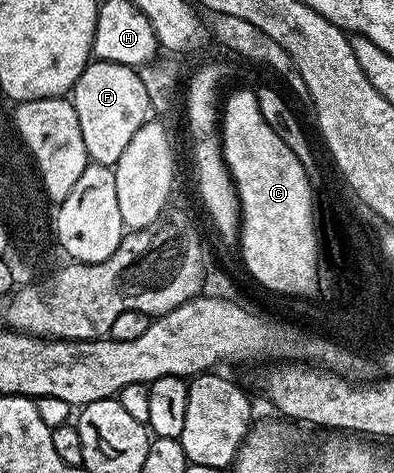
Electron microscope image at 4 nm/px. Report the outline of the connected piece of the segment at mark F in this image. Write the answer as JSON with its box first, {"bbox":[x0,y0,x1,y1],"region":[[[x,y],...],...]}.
{"bbox":[71,59,151,167],"region":[[[102,59],[91,61],[83,69],[79,81],[71,92],[75,114],[79,116],[79,130],[83,132],[83,145],[90,160],[104,167],[113,167],[131,137],[151,119],[151,108],[146,86],[137,69]]]}

